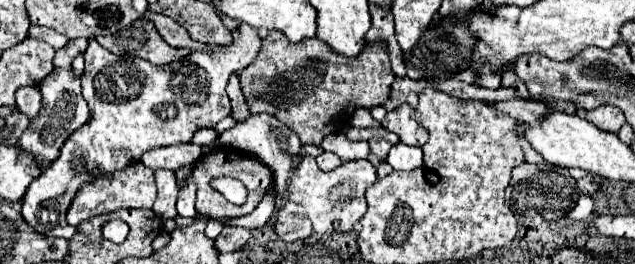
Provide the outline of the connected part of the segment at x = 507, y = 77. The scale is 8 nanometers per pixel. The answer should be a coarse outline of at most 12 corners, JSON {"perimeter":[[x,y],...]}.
{"perimeter":[[512,67],[504,69],[502,85],[518,89],[518,97],[526,99],[526,85],[516,77]]}

